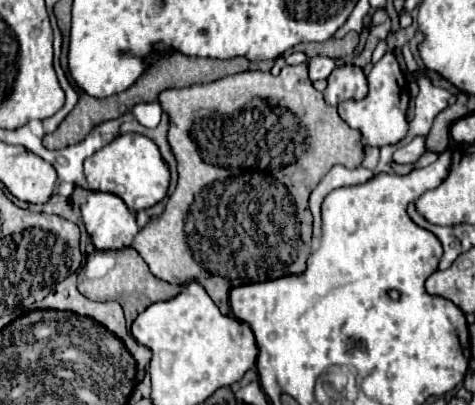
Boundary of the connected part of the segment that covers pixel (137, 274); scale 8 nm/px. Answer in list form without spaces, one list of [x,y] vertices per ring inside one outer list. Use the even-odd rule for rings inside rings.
[[[123,248],[123,250],[117,250],[115,252],[115,266],[103,276],[103,278],[97,278],[97,280],[91,280],[87,278],[83,272],[79,274],[79,292],[83,296],[87,296],[89,300],[99,300],[99,302],[105,302],[105,300],[117,300],[121,306],[123,306],[123,312],[125,312],[125,318],[127,318],[127,324],[131,324],[135,320],[135,316],[139,312],[143,312],[149,304],[157,302],[157,300],[169,300],[173,296],[177,296],[181,292],[181,286],[177,284],[169,284],[169,282],[163,282],[159,280],[157,276],[151,274],[147,262],[137,254],[137,250],[133,248]]]

